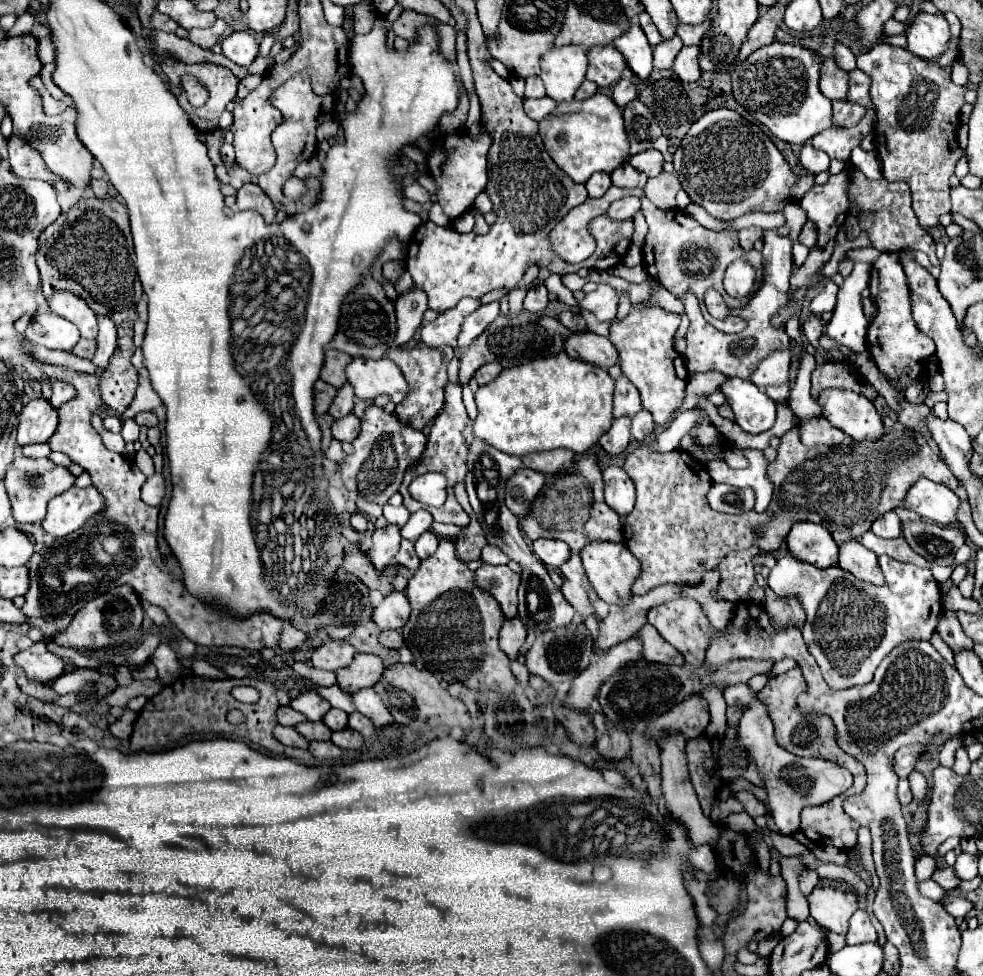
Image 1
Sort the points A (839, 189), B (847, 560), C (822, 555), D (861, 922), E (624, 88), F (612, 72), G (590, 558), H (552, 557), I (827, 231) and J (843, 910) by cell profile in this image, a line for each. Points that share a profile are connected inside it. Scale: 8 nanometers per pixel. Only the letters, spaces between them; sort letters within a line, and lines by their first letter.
A I
B
C
D
E
F
G
H
J

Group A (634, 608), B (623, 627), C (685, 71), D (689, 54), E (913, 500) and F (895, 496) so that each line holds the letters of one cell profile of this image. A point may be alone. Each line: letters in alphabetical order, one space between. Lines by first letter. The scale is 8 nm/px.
A B
C D
E
F

